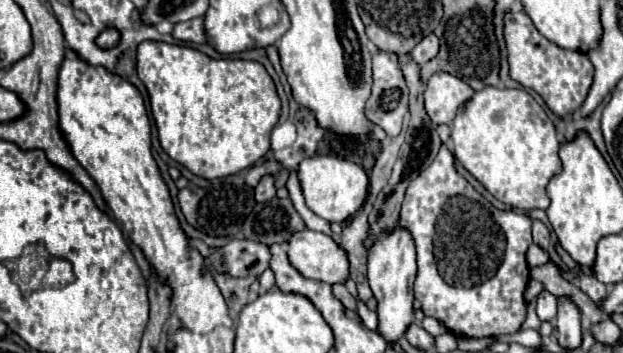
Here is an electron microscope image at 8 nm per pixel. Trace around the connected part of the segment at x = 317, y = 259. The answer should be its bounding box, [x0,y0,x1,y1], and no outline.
[288,230,350,284]

